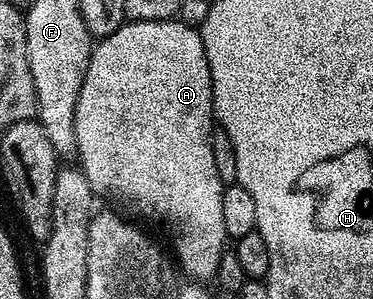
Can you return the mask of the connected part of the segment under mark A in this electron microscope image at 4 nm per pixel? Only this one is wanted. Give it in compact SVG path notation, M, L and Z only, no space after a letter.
M177 19L168 21L127 20L119 29L112 31L112 35L101 38L91 48L88 71L84 75L84 87L80 87L80 99L76 99L77 164L99 198L100 196L107 197L108 200L123 205L127 209L125 212L131 218L143 217L146 221L155 221L156 224L163 225L170 232L171 239L174 240L172 253L176 258L177 268L181 269L187 277L199 283L210 283L215 280L217 265L223 253L228 249L220 200L224 183L220 175L216 175L216 162L212 160L212 143L210 142L210 134L215 132L215 129L214 80L208 67L208 55L204 51L202 34L195 26L185 25L183 21Z

